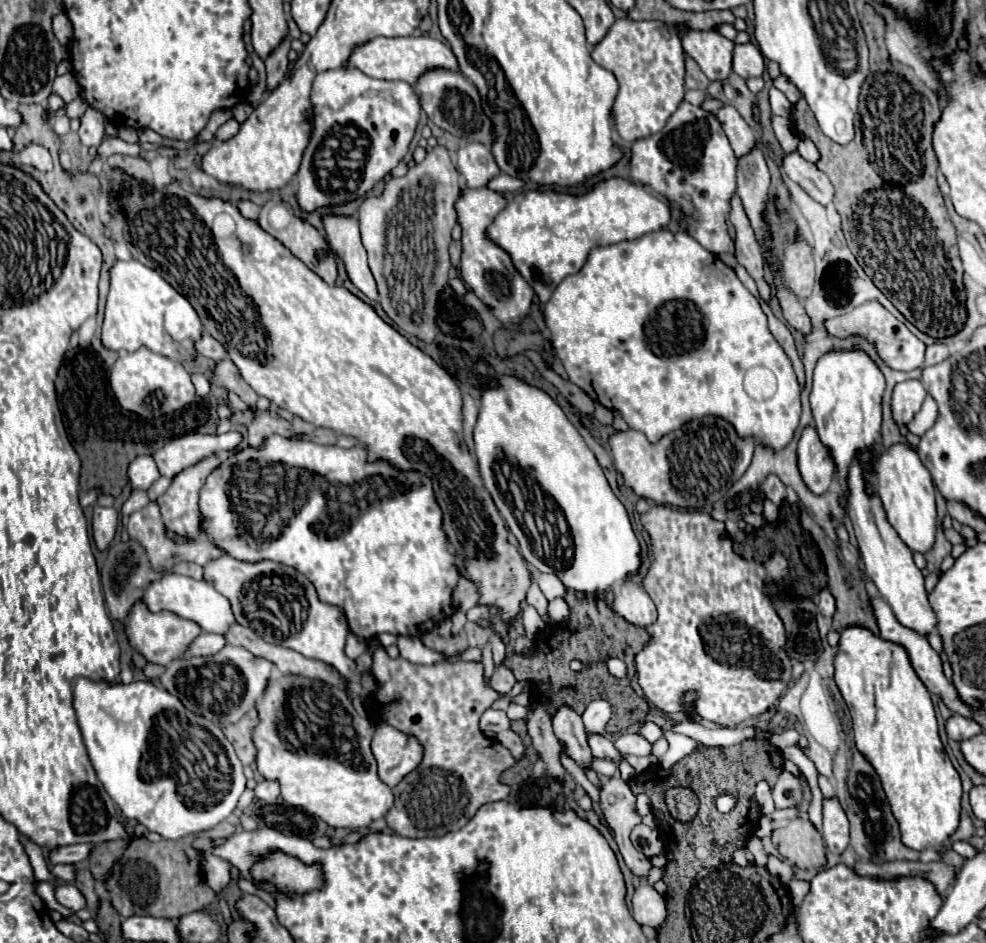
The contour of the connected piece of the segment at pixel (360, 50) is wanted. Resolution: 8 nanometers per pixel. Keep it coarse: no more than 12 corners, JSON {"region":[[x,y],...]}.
{"region":[[431,36],[375,38],[349,66],[415,84],[427,68],[459,70],[447,44]]}

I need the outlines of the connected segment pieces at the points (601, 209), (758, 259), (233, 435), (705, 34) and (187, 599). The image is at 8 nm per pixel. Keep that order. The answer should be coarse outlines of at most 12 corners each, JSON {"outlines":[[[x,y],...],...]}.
{"outlines":[[[609,178],[519,192],[487,234],[547,302],[601,242],[665,228],[671,204]],[[731,198],[735,258],[757,282],[767,302],[763,256],[741,198]],[[185,434],[153,454],[173,478],[215,452],[233,452],[243,434]],[[717,30],[687,32],[683,50],[709,80],[731,74],[733,42]],[[163,576],[145,594],[151,612],[169,610],[203,632],[227,634],[229,600],[205,580]]]}

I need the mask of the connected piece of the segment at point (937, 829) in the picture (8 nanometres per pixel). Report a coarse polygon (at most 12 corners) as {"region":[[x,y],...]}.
{"region":[[843,628],[835,682],[903,844],[941,852],[961,780],[907,652]]}

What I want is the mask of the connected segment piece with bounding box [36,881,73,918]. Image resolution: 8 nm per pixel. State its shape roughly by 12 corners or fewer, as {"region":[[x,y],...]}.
{"region":[[41,881],[37,894],[49,910],[58,911],[64,918],[73,913],[55,900],[54,887]]}

